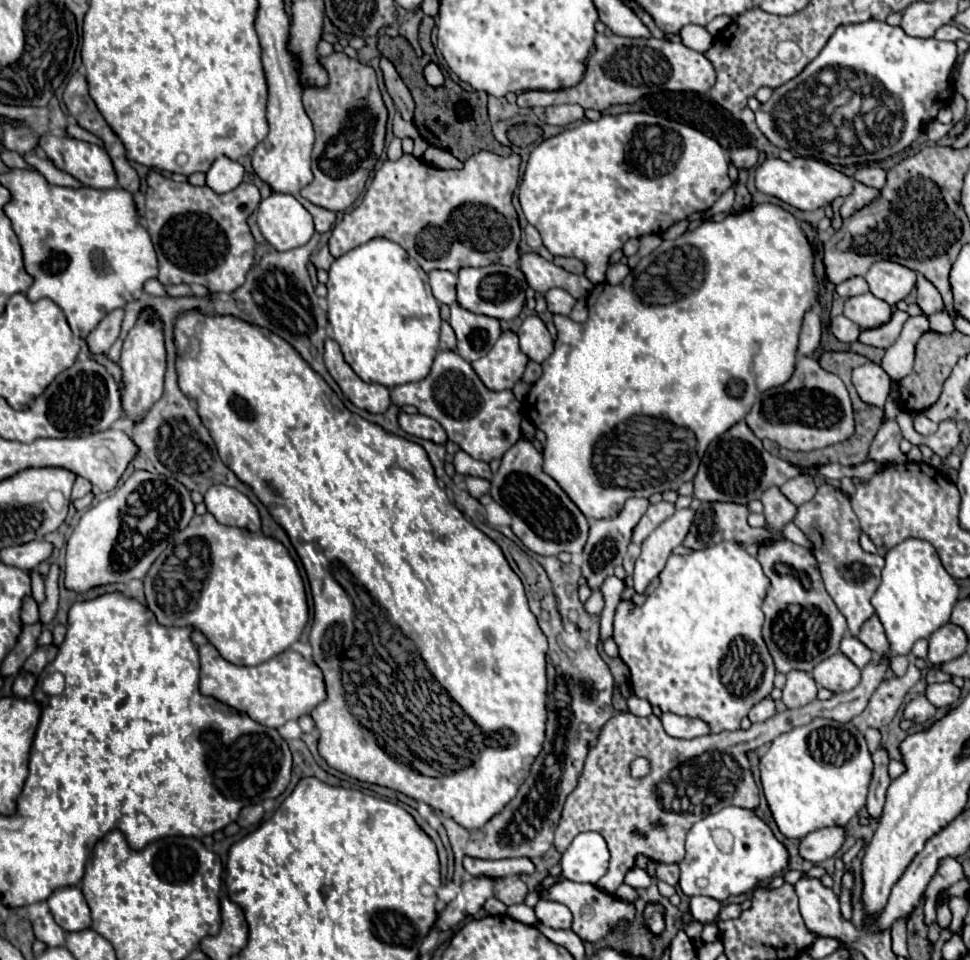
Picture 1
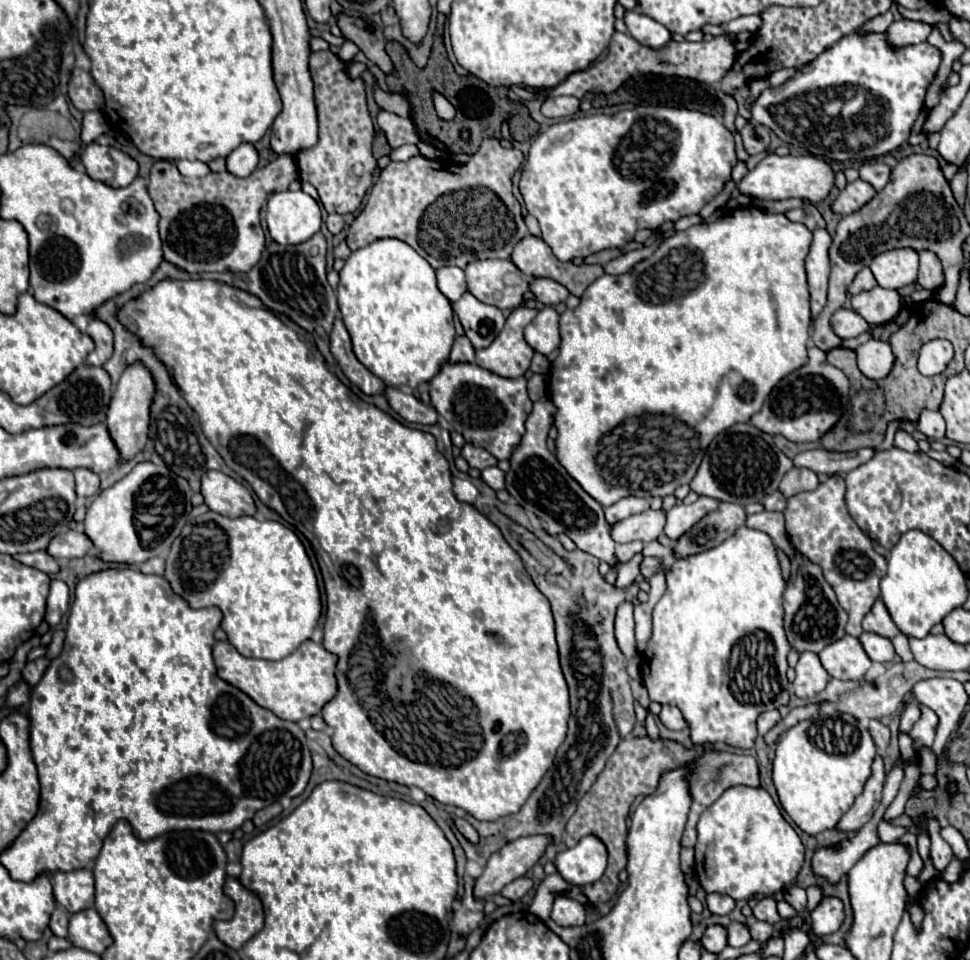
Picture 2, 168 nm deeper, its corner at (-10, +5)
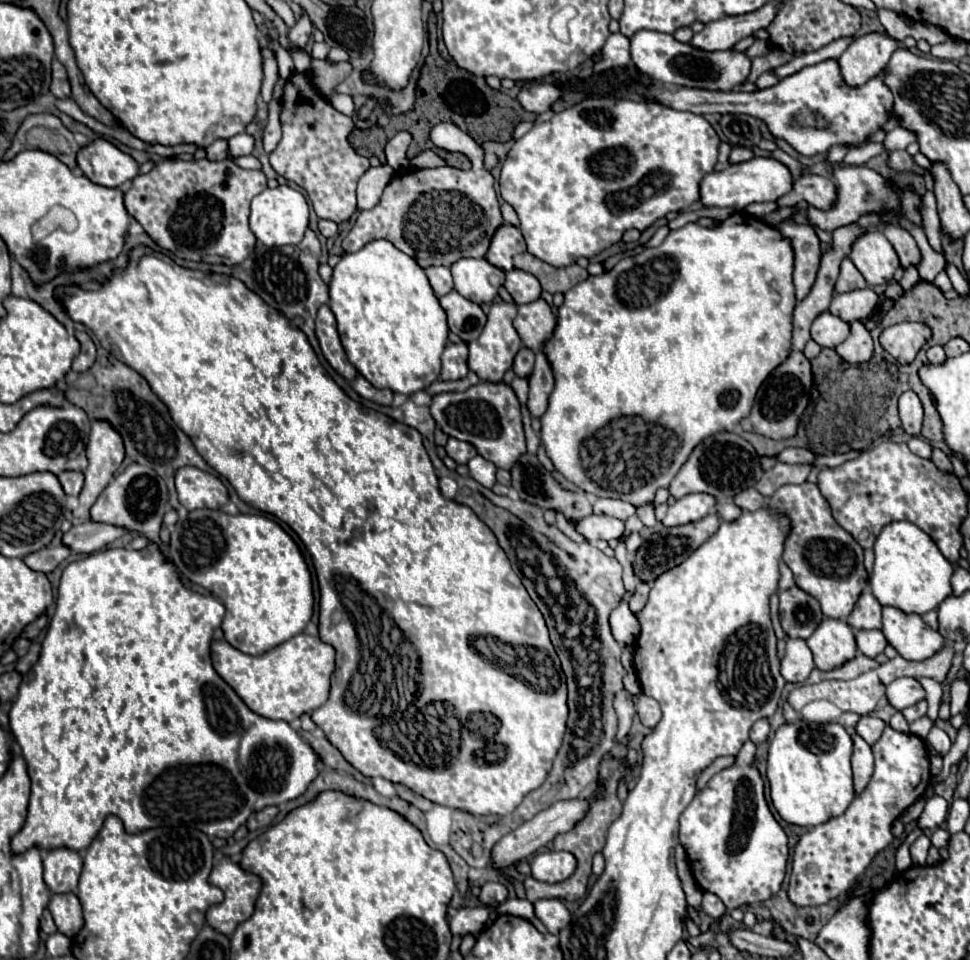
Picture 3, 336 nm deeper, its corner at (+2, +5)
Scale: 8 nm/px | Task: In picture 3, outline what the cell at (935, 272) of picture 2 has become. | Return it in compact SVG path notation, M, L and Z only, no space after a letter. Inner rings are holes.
M886 227L884 231L886 239L894 245L898 257L900 257L900 263L902 263L902 269L908 269L910 265L920 265L922 261L922 255L920 255L920 249L914 241L914 237L902 229L902 227Z

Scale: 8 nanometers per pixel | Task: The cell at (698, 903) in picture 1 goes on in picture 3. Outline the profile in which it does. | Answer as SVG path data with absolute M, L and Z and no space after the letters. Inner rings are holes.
M704 893L704 897L702 897L702 911L716 919L716 917L720 917L726 911L726 907L714 893Z

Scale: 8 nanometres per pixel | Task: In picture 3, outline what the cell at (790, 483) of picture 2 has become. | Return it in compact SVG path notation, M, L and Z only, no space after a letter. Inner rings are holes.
M776 463L772 469L768 469L762 479L758 481L758 491L766 497L770 497L778 487L788 483L804 483L810 473L810 465L788 465L788 463Z

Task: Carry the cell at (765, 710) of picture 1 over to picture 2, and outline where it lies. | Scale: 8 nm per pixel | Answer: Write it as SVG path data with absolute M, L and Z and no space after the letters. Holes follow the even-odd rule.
M776 709L762 713L760 719L758 719L758 733L760 733L760 735L768 733L768 731L778 723L778 721L780 721L780 713L778 713Z

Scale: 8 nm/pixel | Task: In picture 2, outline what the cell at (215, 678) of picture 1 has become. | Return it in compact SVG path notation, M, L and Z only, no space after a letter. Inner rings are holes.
M306 639L294 653L278 661L250 659L236 651L236 647L228 641L216 641L214 645L214 663L218 675L230 685L244 691L252 701L260 707L272 711L280 719L300 721L304 717L318 715L322 707L336 695L336 663L338 657L322 647L322 643L314 643Z

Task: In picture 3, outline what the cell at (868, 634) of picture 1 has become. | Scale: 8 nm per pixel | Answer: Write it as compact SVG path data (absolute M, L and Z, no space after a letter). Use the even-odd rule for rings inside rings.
M870 589L862 591L854 611L848 615L848 625L852 629L880 629L882 627L882 607Z

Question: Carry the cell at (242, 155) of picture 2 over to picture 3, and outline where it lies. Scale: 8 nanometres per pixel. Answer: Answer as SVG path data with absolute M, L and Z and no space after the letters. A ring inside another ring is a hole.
M238 133L238 135L228 139L228 149L230 149L232 157L250 155L252 147L254 147L254 137L250 137L248 133Z

